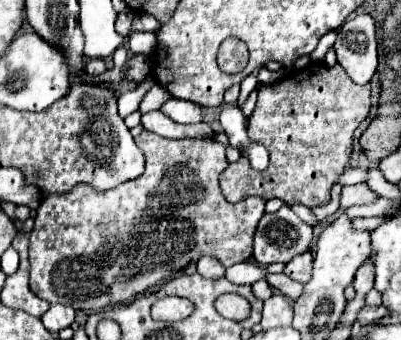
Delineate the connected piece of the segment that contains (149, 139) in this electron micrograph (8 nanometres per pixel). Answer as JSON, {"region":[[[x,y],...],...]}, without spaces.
{"region":[[[143,130],[135,142],[147,158],[143,176],[101,194],[85,184],[79,184],[69,194],[51,194],[41,202],[29,242],[29,288],[39,298],[51,304],[67,304],[75,310],[101,312],[109,304],[129,302],[147,288],[179,276],[189,262],[199,260],[205,254],[219,258],[223,266],[233,266],[251,258],[255,226],[265,213],[266,201],[250,196],[236,204],[229,204],[223,198],[219,174],[229,164],[225,158],[225,146],[213,138],[169,140],[149,130]]]}

